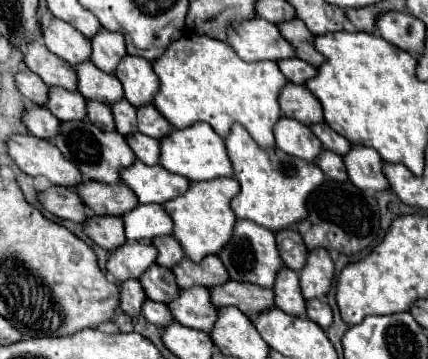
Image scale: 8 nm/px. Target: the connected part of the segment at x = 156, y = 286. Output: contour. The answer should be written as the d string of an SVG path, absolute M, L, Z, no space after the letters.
M152 265L142 277L140 283L150 299L166 303L174 301L180 295L180 287L176 285L174 273L170 269L164 269L160 265Z

